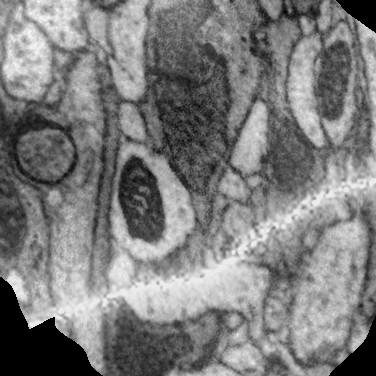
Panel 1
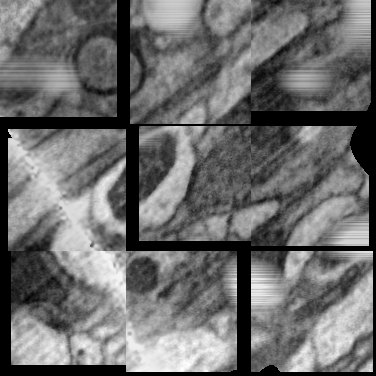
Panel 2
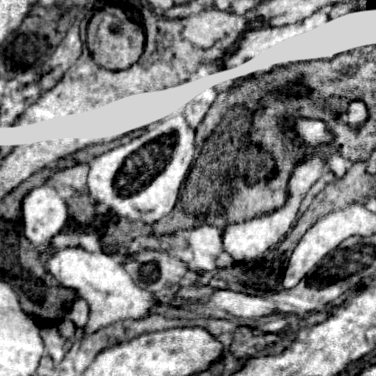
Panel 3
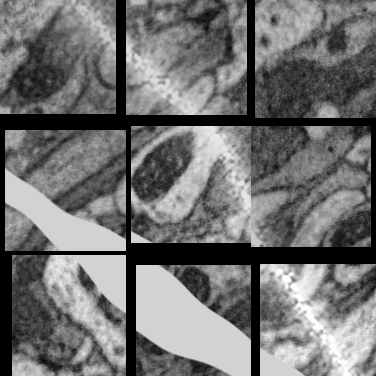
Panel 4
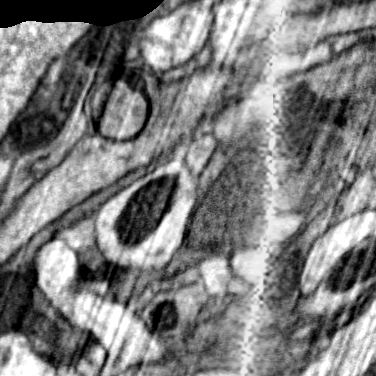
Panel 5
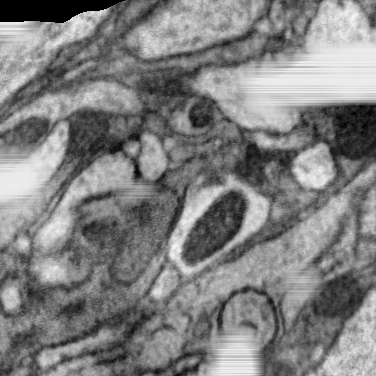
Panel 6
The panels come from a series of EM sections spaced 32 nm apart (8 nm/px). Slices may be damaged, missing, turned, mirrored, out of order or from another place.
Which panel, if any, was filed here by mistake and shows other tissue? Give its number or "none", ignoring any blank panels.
none

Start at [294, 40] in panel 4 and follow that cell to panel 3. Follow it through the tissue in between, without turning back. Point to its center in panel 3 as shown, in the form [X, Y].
[258, 46]

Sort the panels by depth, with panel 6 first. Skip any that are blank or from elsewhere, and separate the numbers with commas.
6, 3, 5, 1, 2, 4

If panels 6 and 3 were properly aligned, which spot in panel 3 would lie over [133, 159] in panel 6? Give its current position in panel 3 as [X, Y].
[225, 250]

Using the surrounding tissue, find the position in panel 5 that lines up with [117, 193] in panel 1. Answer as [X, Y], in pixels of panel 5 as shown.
[135, 190]

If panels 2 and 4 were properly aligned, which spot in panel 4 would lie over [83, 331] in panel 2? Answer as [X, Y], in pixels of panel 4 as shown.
[69, 369]

